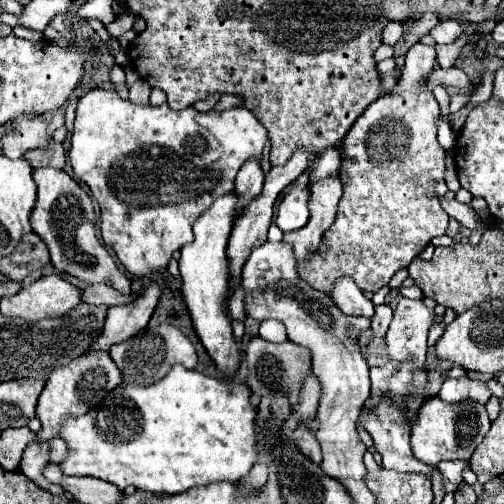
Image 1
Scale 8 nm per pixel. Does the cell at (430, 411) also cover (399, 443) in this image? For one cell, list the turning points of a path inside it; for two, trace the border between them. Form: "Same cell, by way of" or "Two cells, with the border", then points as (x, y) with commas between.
Two cells, with the border (411, 424), (409, 438), (414, 457), (418, 459), (418, 461), (422, 461), (422, 463), (427, 463), (428, 465), (436, 467)

